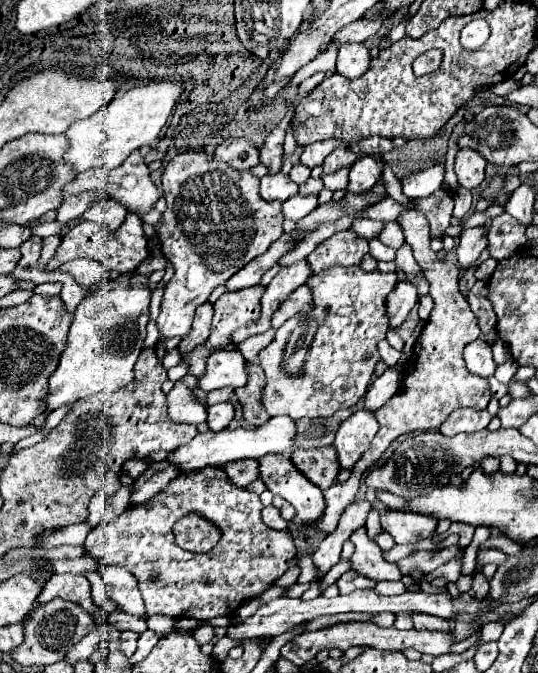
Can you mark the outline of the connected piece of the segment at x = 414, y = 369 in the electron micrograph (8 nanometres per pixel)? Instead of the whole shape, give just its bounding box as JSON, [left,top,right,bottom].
[308,209,490,533]

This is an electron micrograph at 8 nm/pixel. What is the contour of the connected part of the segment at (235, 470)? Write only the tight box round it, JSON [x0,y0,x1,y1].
[224,459,260,487]

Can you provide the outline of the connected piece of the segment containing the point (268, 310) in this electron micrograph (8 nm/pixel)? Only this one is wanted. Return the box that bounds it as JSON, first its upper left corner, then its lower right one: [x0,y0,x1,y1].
[232,259,312,345]

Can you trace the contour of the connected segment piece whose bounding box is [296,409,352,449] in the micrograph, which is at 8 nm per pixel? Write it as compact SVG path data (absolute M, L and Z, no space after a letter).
M344 409L344 411L336 411L328 419L302 419L302 421L298 421L296 447L310 449L310 447L332 445L340 423L350 415L352 415L352 409Z

